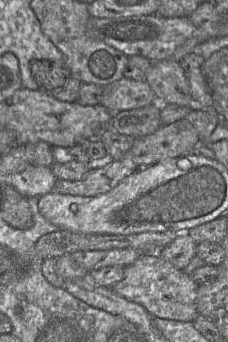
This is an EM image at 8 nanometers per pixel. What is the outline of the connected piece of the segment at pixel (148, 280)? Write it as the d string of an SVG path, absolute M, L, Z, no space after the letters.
M147 253L125 268L124 277L112 289L119 296L144 307L155 318L193 322L199 315L196 304L199 287L183 270L164 261L158 253Z

